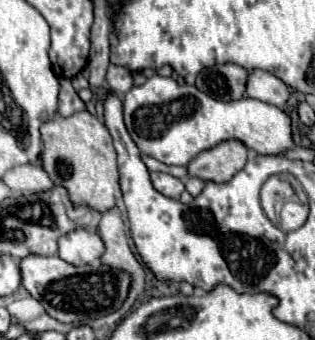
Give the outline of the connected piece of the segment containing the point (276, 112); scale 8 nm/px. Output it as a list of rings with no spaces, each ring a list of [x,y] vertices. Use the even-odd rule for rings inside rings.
[[[153,75],[139,87],[131,87],[123,99],[125,127],[141,153],[151,155],[165,165],[187,165],[197,153],[215,147],[221,141],[241,141],[259,155],[279,155],[295,147],[291,135],[291,117],[283,109],[243,97],[239,101],[217,101],[191,85],[177,85],[171,77]]]

